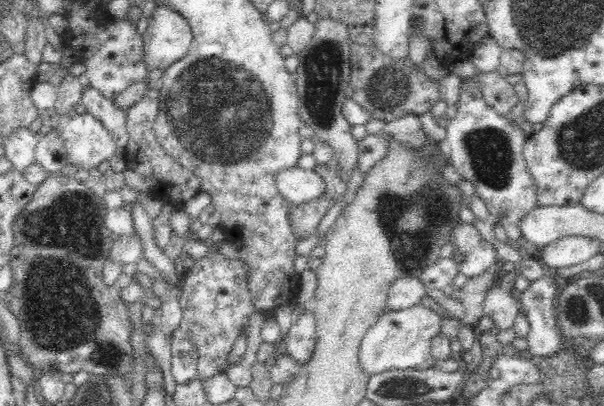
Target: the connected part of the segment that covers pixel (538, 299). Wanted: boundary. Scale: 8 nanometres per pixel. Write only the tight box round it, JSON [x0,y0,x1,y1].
[519,271,567,357]

